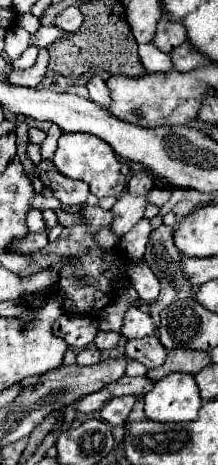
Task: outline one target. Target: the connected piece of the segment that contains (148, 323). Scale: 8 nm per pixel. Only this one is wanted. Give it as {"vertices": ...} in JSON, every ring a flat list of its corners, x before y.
{"vertices":[[136,307,128,309,122,331,120,331,124,339,142,339,142,337,152,335,154,331,156,331,156,323,150,315,146,315,144,311,140,311]]}

